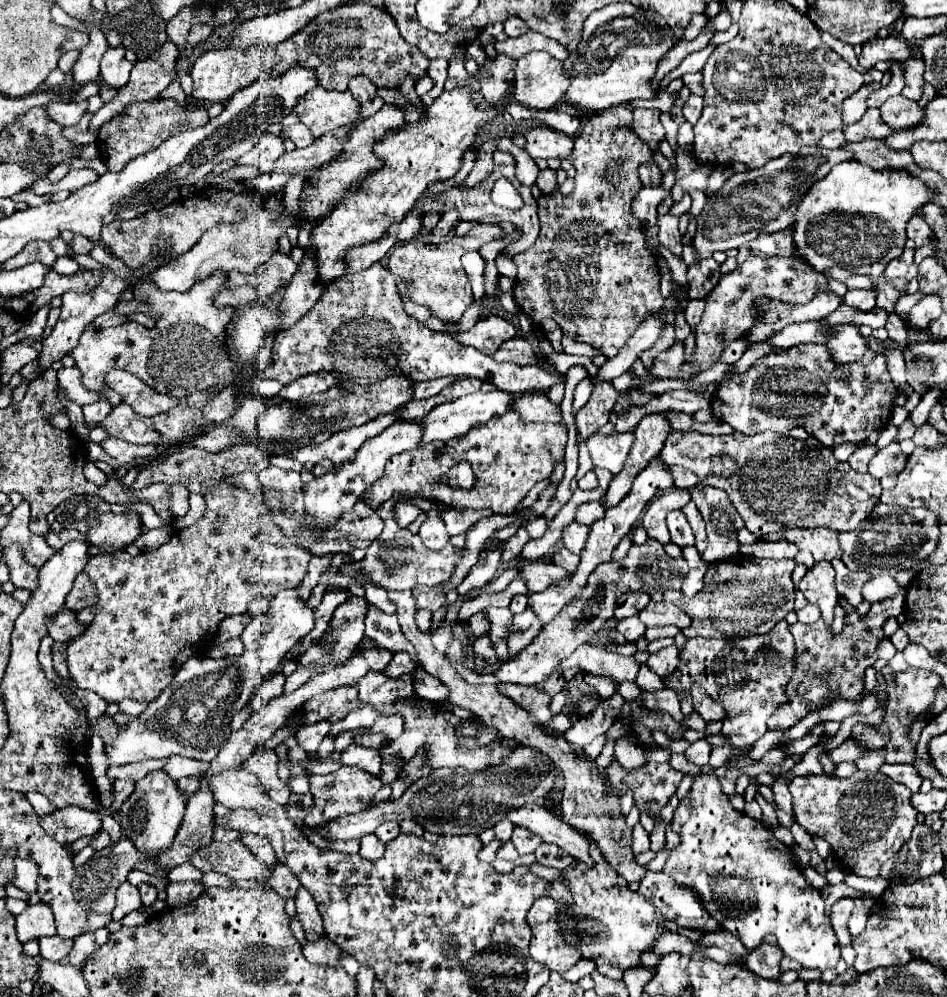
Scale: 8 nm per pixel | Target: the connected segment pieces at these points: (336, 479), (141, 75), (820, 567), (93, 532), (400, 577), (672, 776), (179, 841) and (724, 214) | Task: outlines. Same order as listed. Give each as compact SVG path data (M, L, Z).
M401 419L397 423L393 423L391 427L387 427L381 435L375 435L371 439L367 439L361 449L357 451L357 457L353 459L353 463L331 469L327 475L323 477L315 477L313 481L305 483L305 505L309 513L315 513L315 519L321 523L333 523L341 517L341 513L351 511L353 505L357 503L359 495L381 477L383 467L387 463L389 457L415 449L421 443L421 419Z
M167 39L167 43L157 49L157 57L147 57L145 61L137 61L131 69L131 79L129 79L129 85L121 87L117 97L109 103L105 103L91 119L91 129L99 129L103 123L111 121L117 113L123 113L125 111L125 105L129 103L135 103L135 101L153 101L159 97L159 93L175 79L175 61L177 61L177 47Z
M827 561L815 563L801 579L799 591L807 597L809 603L813 603L821 609L823 621L827 625L831 625L833 609L839 603L839 597L835 591L835 571L833 571L831 563L827 563Z
M103 513L87 531L91 545L105 547L105 553L115 553L133 543L141 533L139 513Z
M389 519L385 521L385 529L381 537L369 545L365 557L357 563L339 567L337 575L327 581L327 591L331 589L347 591L351 581L357 581L359 585L363 581L371 581L375 587L381 587L385 591L407 591L413 589L415 585L439 585L449 581L461 557L463 557L463 549L455 549L453 545L447 545L441 551L425 549L425 545L417 535L411 535L407 529L399 527L395 521Z
M643 745L645 749L645 765L643 767L637 767L637 769L625 769L617 763L617 759L613 759L613 763L605 769L607 773L607 781L611 783L611 793L613 795L625 795L627 791L633 793L633 799L635 799L635 805L639 807L639 813L647 811L655 821L661 821L661 809L669 803L669 799L675 795L683 775L679 771L675 771L671 765L669 765L669 757L671 757L671 751L661 747L661 745L653 745L653 747L647 747Z
M201 785L199 791L189 795L187 813L175 835L175 841L165 855L155 859L155 863L173 869L181 863L187 863L193 851L213 841L213 825L211 825L213 803L215 801L213 801L213 793L209 793L209 785Z
M803 147L797 155L783 155L769 165L745 173L735 173L725 185L707 197L707 203L697 217L697 235L693 247L699 259L713 255L715 251L739 249L741 245L757 239L761 233L777 233L793 225L793 209L801 203L805 191L825 177L833 165L849 161L853 155L843 149Z

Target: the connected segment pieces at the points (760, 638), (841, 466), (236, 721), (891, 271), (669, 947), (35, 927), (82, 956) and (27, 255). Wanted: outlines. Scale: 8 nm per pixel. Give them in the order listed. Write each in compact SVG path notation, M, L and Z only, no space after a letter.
M779 621L769 633L765 635L753 635L753 637L743 637L743 639L703 639L695 637L687 641L687 647L679 655L679 667L663 677L667 687L679 691L679 689L689 689L693 683L701 685L713 699L721 701L727 709L727 719L723 721L723 733L731 739L733 747L747 747L753 745L759 737L765 735L767 731L767 719L787 703L785 689L793 677L793 667L795 667L795 641L789 631L787 621Z
M801 427L785 435L765 431L745 441L735 441L731 435L713 437L693 431L671 431L661 449L663 453L667 465L691 469L703 485L723 489L755 537L795 527L855 531L881 497L879 479L869 473L857 473L849 463L837 461L829 447L821 445L805 429L801 431Z
M247 705L245 709L241 709L239 713L235 713L235 715L233 715L233 721L231 721L231 729L233 729L233 731L241 729L241 727L243 727L243 723L251 717L251 713L253 713L253 709L251 709L249 705Z
M907 243L907 245L905 245L905 251L903 251L903 255L901 255L899 259L893 259L893 261L889 261L889 265L885 267L885 277L887 277L887 279L905 277L905 275L907 275L907 269L909 269L909 265L913 263L915 249L917 249L917 245L915 245L915 243Z
M663 933L653 945L653 951L659 955L671 953L671 951L679 951L681 955L687 955L691 953L691 949L693 949L693 943L685 935L677 935L677 933Z
M45 903L29 905L23 913L17 915L17 937L21 943L55 935L55 933L57 929L55 929L53 911Z
M103 927L103 929L97 929L97 931L93 931L93 933L85 933L85 935L77 937L71 953L63 959L63 963L69 963L69 965L73 965L73 967L77 967L77 969L83 969L87 957L89 957L93 951L97 951L97 949L107 941L107 937L109 937L109 931L107 931L105 927Z
M31 241L29 245L25 245L25 249L21 253L17 253L17 257L9 259L3 263L3 269L5 271L11 271L11 269L17 269L17 267L23 267L31 261L41 261L43 265L47 267L53 267L57 255L53 253L51 245L45 243L45 241Z

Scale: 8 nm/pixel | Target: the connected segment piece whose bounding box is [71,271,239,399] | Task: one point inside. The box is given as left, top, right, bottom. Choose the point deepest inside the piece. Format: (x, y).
(185, 351)

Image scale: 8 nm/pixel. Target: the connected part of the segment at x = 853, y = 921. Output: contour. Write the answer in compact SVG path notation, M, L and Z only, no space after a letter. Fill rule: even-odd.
M855 907L851 919L849 919L849 931L851 935L857 935L865 929L865 923L867 923L867 917L869 917L869 911L865 907Z

